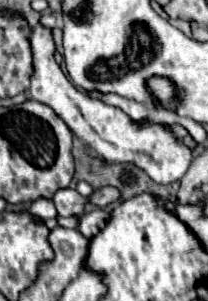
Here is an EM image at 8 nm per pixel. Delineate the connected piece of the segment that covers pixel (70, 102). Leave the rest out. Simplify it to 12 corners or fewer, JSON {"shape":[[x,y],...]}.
{"shape":[[34,27],[30,99],[50,105],[112,165],[160,185],[184,177],[192,151],[160,125],[80,93]]}

